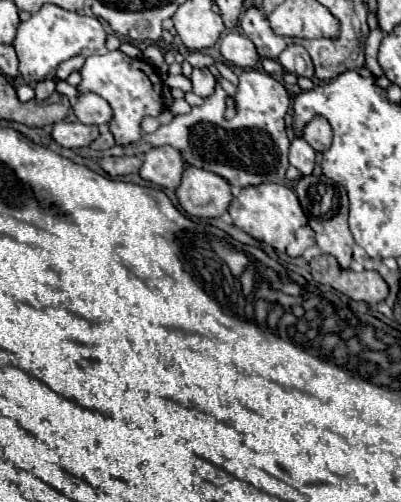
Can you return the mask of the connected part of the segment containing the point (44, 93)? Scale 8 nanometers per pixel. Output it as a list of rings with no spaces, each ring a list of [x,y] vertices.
[[[44,79],[44,81],[34,85],[34,91],[36,91],[36,99],[44,101],[44,99],[48,99],[56,91],[56,81],[54,79]]]

